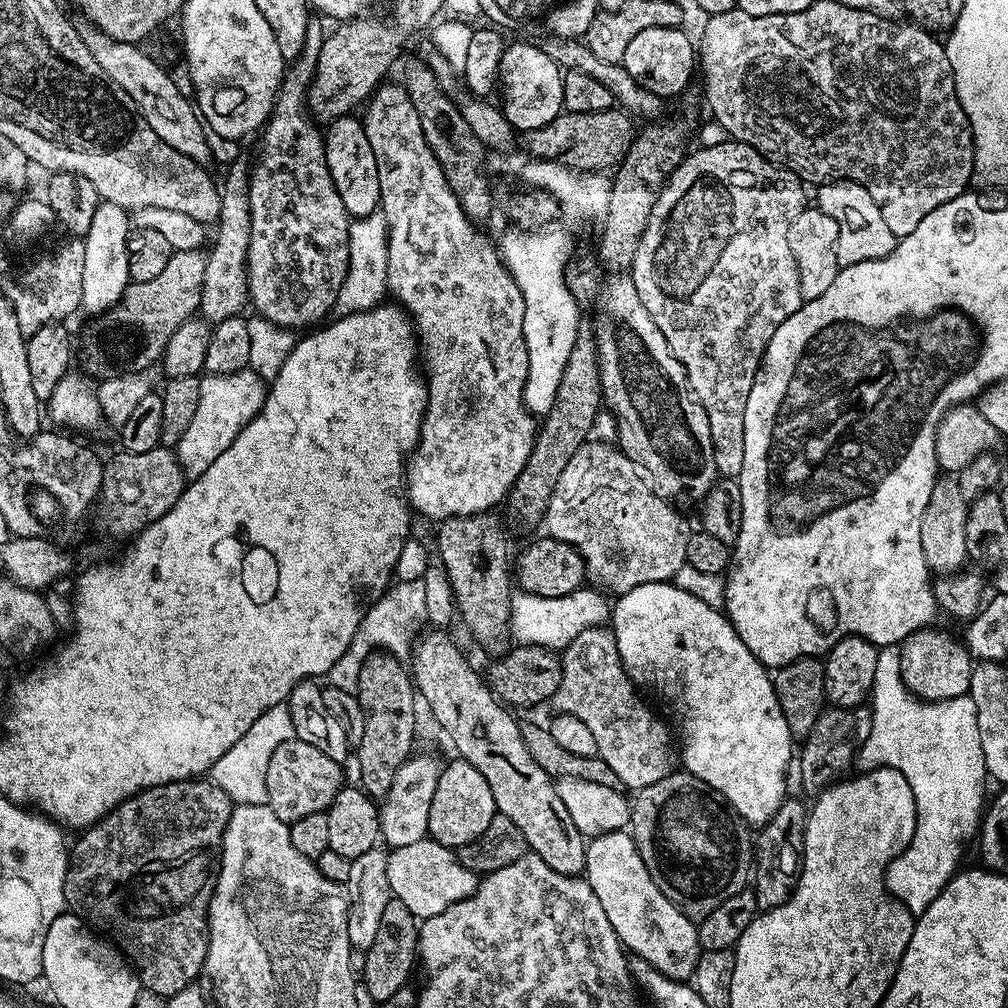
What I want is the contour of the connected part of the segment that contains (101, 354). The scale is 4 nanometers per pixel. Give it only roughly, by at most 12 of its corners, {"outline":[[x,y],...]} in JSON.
{"outline":[[173,251],[78,340],[97,381],[145,372],[200,311],[207,255]]}

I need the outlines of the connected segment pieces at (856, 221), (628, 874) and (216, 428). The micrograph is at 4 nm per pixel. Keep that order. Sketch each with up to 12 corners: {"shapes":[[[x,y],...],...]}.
{"shapes":[[[853,180],[815,189],[838,222],[840,268],[886,258],[898,237],[870,190]],[[631,835],[591,837],[584,872],[625,949],[691,981],[697,925]],[[252,368],[205,375],[175,444],[189,481],[262,410],[268,384]]]}

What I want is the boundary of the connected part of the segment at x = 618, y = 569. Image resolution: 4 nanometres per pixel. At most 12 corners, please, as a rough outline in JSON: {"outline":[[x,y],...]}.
{"outline":[[587,442],[542,524],[612,594],[671,581],[690,527],[619,447]]}

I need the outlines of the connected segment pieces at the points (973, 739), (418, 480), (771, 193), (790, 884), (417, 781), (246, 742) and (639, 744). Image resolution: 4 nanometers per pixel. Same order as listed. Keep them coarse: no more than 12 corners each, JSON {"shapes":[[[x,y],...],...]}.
{"shapes":[[[880,648],[860,770],[914,790],[884,871],[913,917],[961,867],[986,811],[971,695],[921,700]],[[403,84],[362,116],[387,291],[428,405],[406,495],[495,509],[527,466],[524,299]],[[689,151],[630,275],[739,477],[805,181]],[[785,798],[754,840],[757,909],[784,904],[804,867],[810,808]],[[416,754],[378,804],[389,849],[428,836],[441,761]],[[287,703],[270,706],[210,769],[237,804],[267,804],[266,769],[295,739]],[[611,627],[562,649],[557,713],[582,718],[625,789],[677,771],[673,733]]]}

